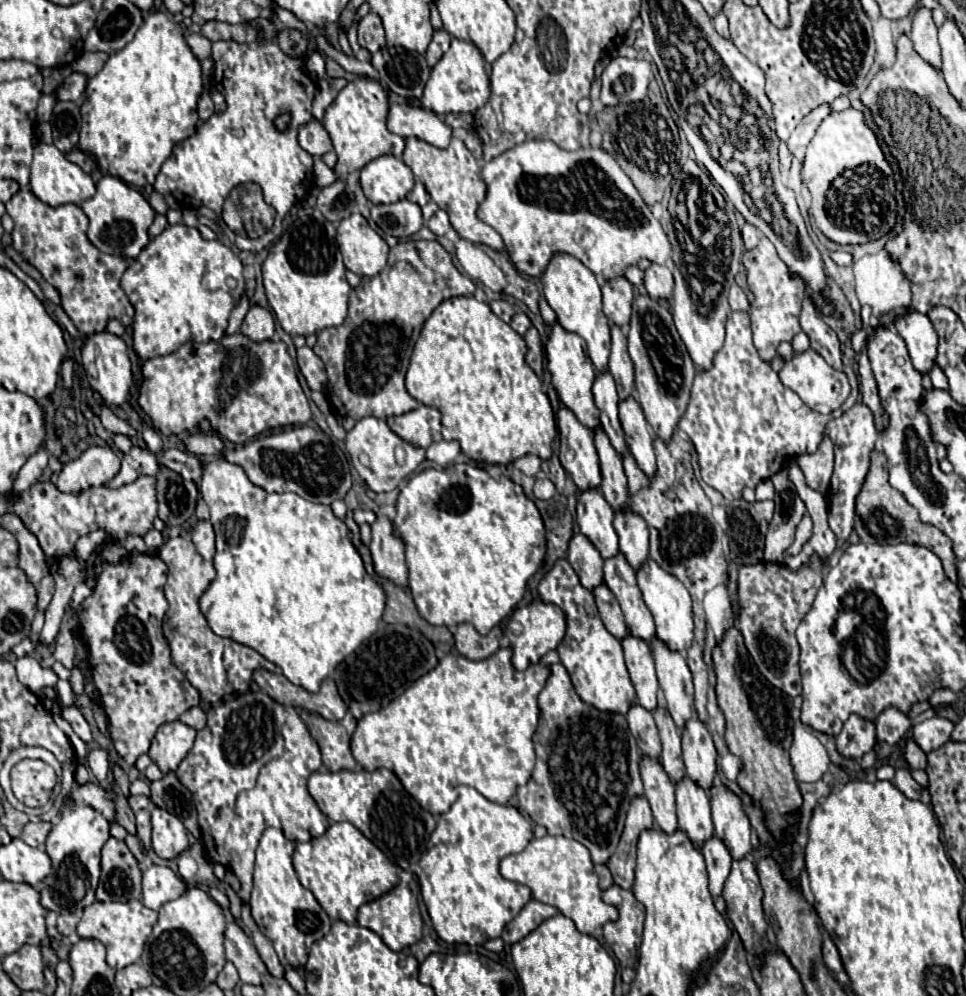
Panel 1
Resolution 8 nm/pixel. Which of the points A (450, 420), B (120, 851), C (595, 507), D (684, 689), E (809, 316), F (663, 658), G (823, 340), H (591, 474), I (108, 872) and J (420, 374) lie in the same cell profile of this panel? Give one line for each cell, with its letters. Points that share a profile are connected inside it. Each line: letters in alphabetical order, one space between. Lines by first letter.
A J
B I
C
D F
E G
H

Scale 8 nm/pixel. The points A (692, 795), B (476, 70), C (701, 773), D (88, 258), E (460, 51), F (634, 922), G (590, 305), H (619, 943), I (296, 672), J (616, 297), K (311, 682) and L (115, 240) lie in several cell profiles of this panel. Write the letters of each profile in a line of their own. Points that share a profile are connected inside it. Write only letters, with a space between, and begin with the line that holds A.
A
B E
C
D
F H
G
I K
J
L

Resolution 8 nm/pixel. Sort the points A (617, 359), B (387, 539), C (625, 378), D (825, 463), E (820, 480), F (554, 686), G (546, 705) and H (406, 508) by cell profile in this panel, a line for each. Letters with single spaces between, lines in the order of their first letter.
A C
B
D E
F G
H

